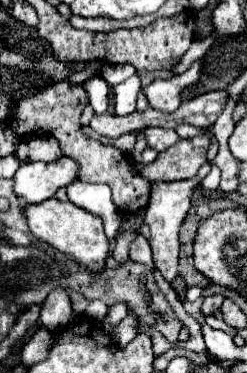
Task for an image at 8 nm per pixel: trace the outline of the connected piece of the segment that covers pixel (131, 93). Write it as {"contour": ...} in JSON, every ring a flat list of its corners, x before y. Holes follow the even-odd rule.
{"contour":[[135,73,135,75,129,77,127,81,123,81,123,83,119,83,119,85,113,87,117,113,121,113,121,115,131,115,131,113,135,111,135,101,137,101,139,85,141,85,141,79,139,79,139,75],[119,105,121,105,121,109,119,109]]}

